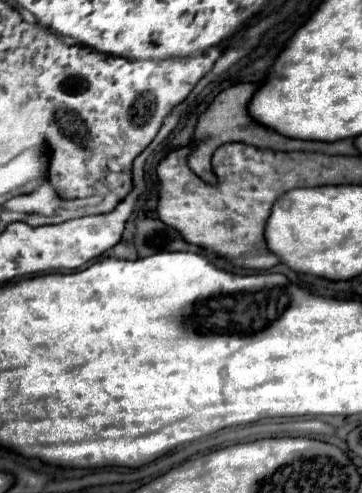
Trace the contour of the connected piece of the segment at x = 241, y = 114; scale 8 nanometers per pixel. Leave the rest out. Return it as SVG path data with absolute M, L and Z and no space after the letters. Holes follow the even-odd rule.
M250 82L248 84L236 84L236 86L220 92L214 98L214 102L210 104L210 108L198 118L196 134L194 134L194 140L192 140L194 150L188 156L188 166L204 182L216 182L216 176L214 176L214 170L212 170L212 154L216 152L218 146L222 146L226 142L242 142L242 144L250 144L250 146L258 146L258 148L276 148L276 150L284 150L284 152L314 150L312 148L314 140L292 140L292 138L286 138L286 136L258 124L256 120L252 120L252 116L248 114L248 102L252 100L252 96L258 88L260 88L260 84L250 84ZM218 138L222 138L222 140L218 140Z

